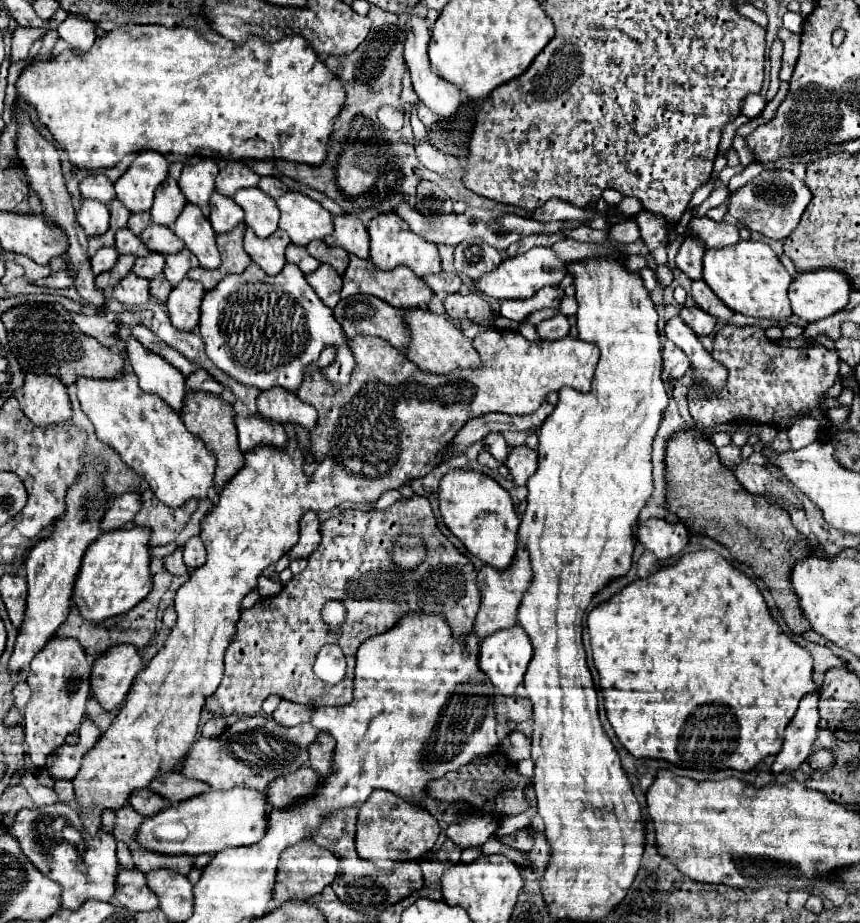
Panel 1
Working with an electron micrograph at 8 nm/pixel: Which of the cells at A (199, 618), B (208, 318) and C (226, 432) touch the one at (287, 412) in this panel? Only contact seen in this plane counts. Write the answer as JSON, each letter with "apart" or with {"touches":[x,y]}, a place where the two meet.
{"A":{"touches":[313,408]},"B":{"touches":[278,387]},"C":"apart"}

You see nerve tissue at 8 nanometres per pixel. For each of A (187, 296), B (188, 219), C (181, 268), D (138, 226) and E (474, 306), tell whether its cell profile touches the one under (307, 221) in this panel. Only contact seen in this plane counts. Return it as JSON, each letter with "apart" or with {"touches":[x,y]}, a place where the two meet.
{"A":"apart","B":"apart","C":"apart","D":"apart","E":"apart"}

